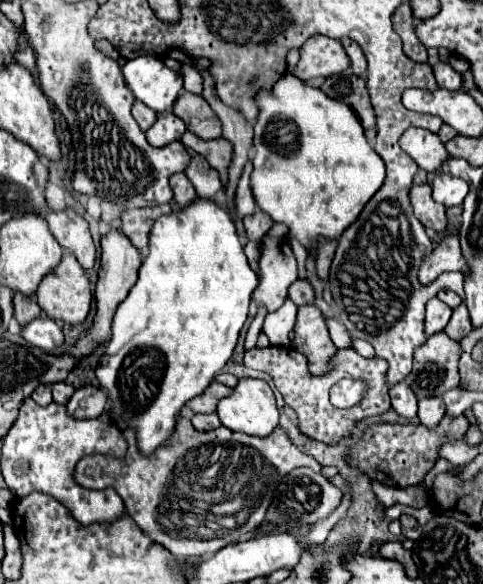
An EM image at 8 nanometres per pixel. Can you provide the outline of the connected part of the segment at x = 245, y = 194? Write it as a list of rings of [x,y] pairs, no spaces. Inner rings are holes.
[[[249,161],[245,165],[245,169],[243,169],[243,175],[241,175],[237,191],[235,191],[235,211],[241,217],[253,215],[257,211],[257,205],[255,205],[255,199],[251,197],[251,187],[249,187],[249,175],[251,175],[251,171],[253,171],[253,163]]]

